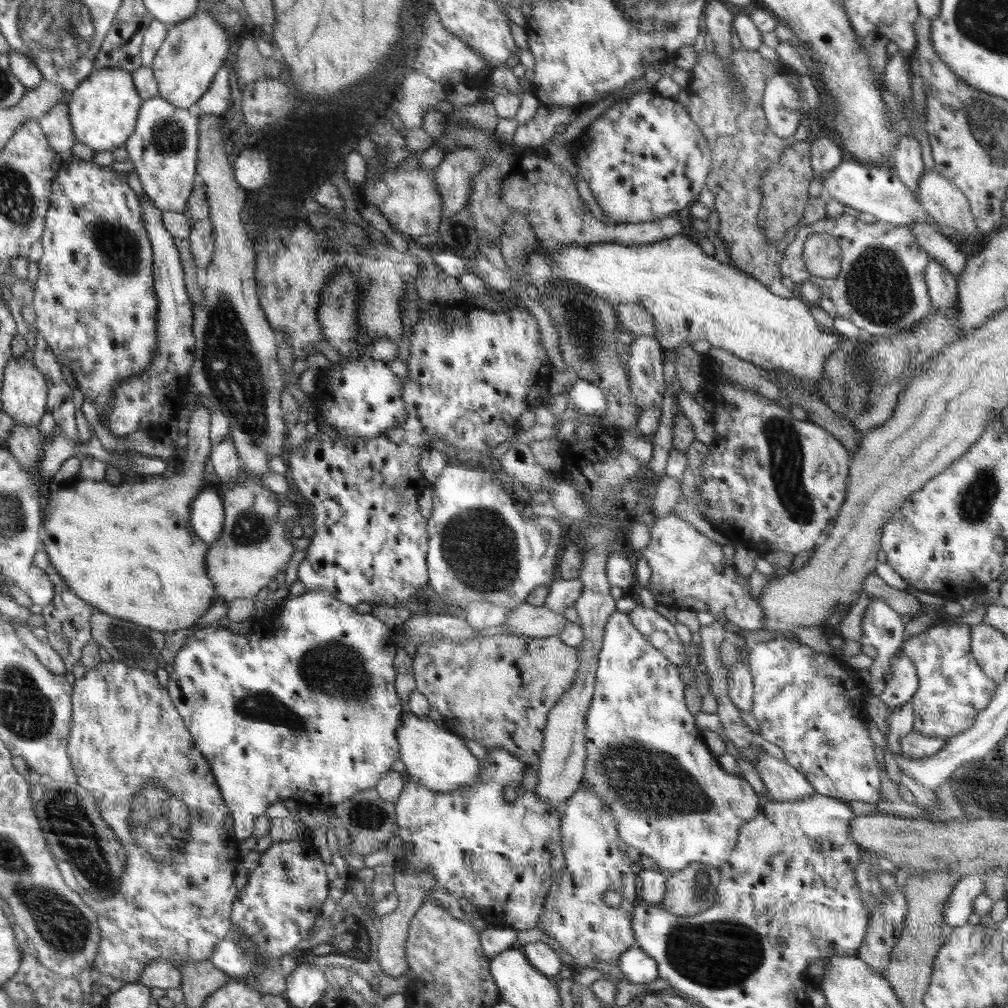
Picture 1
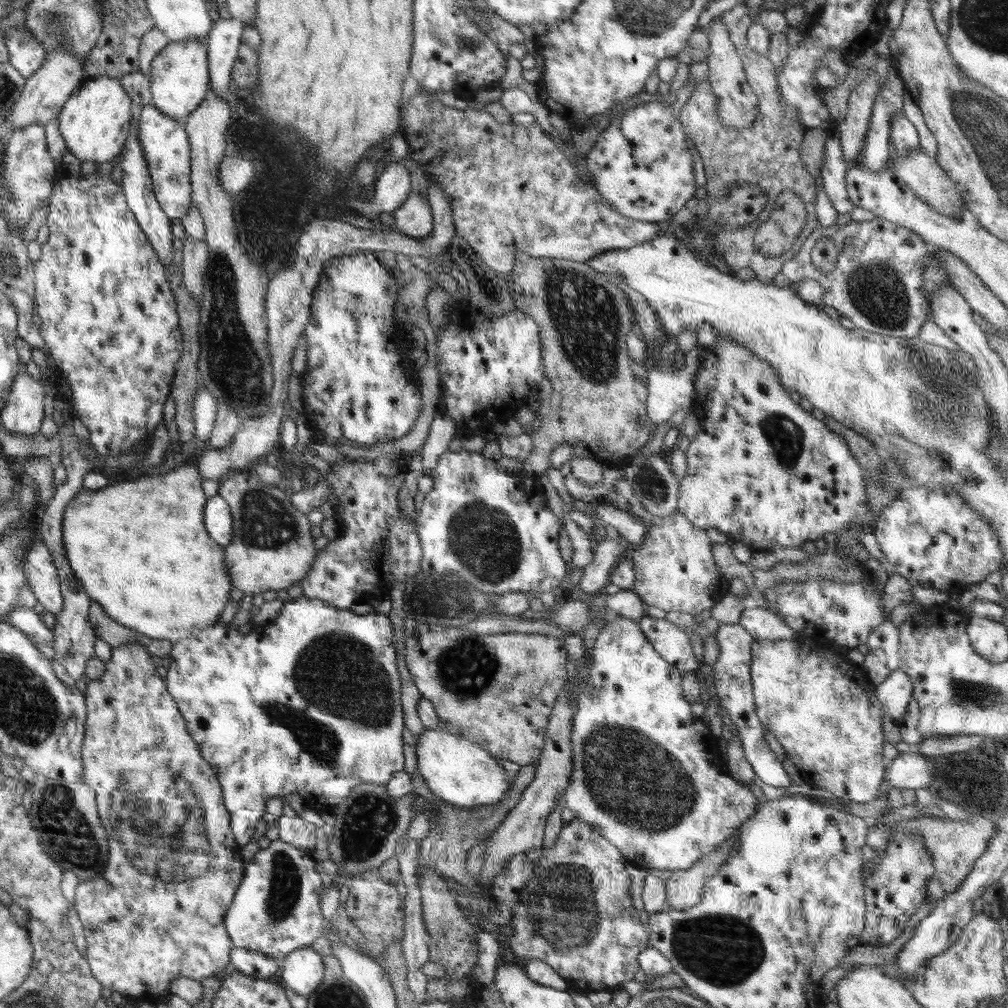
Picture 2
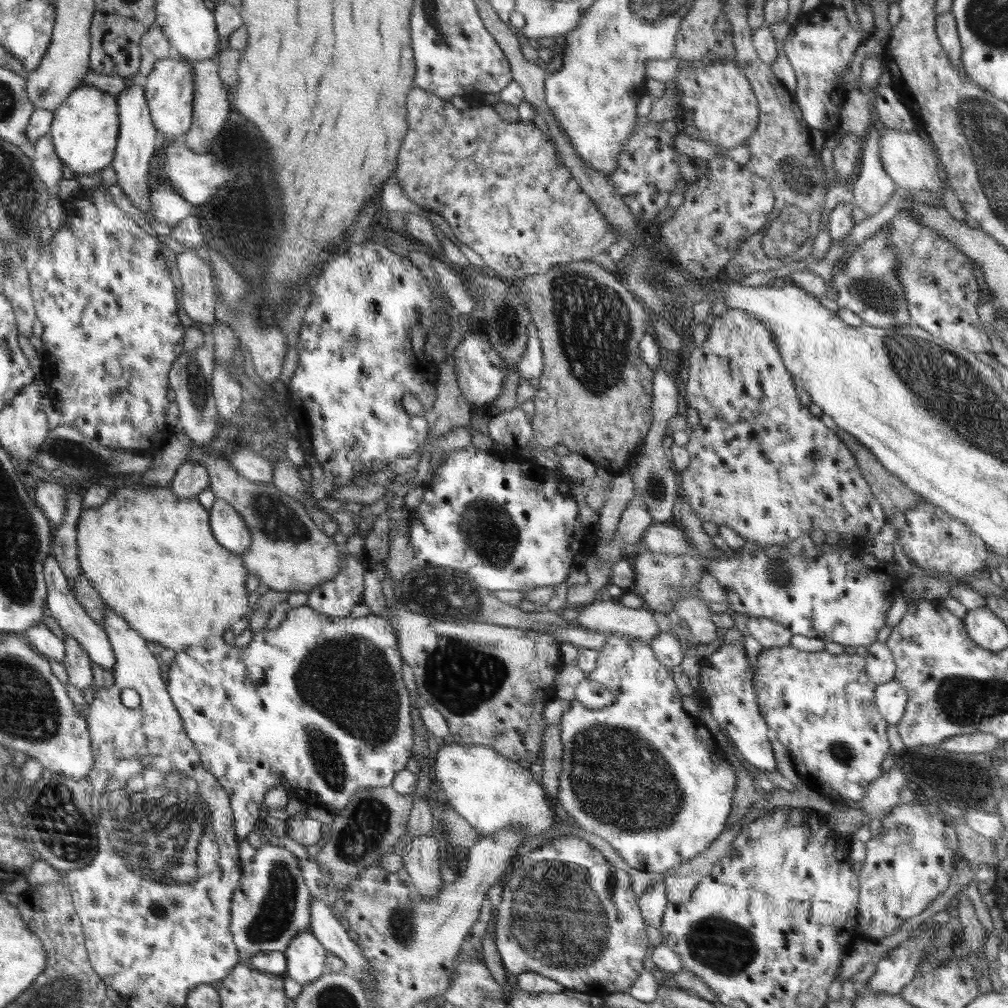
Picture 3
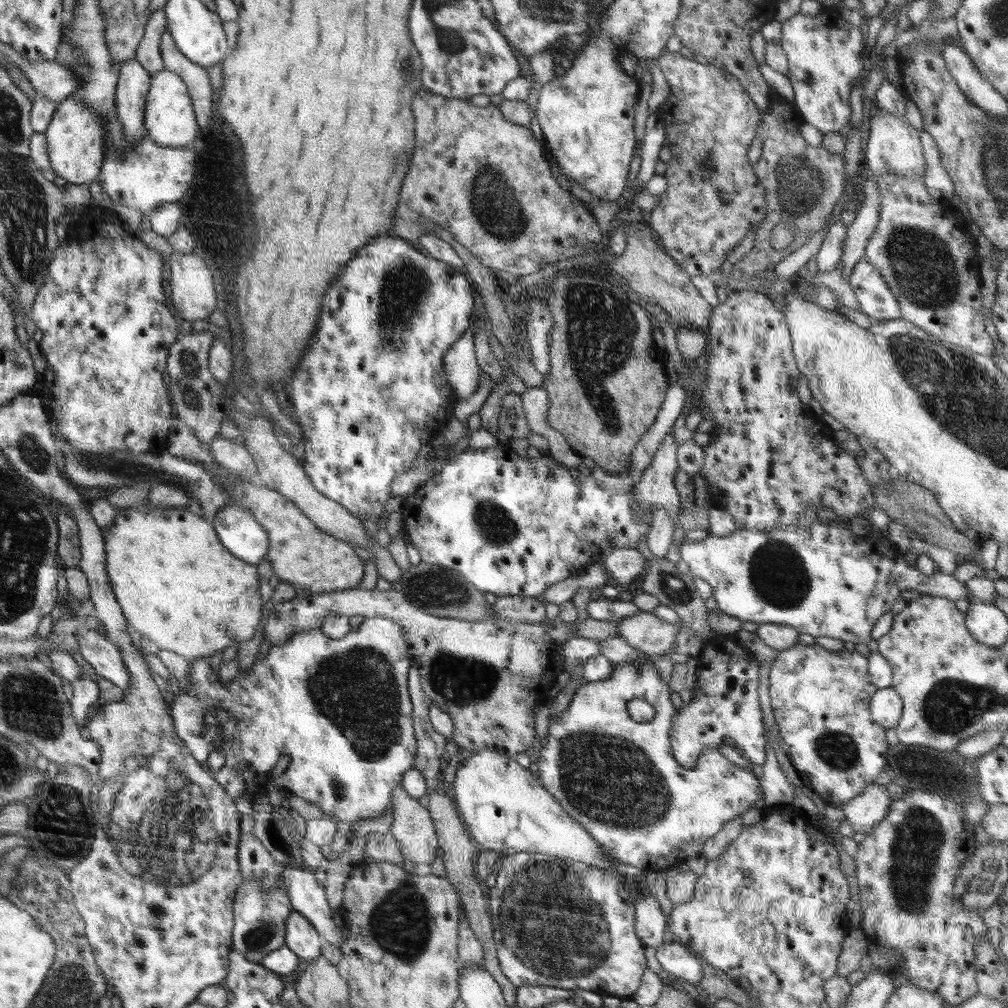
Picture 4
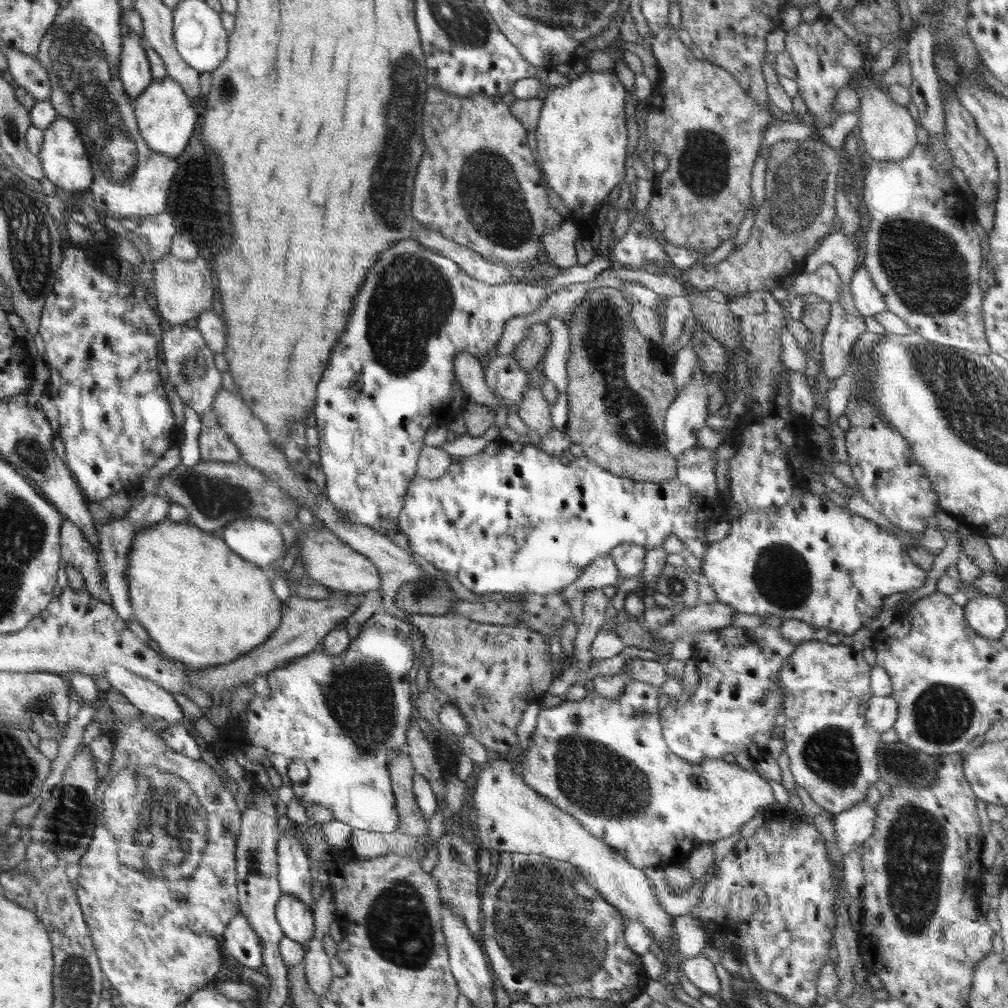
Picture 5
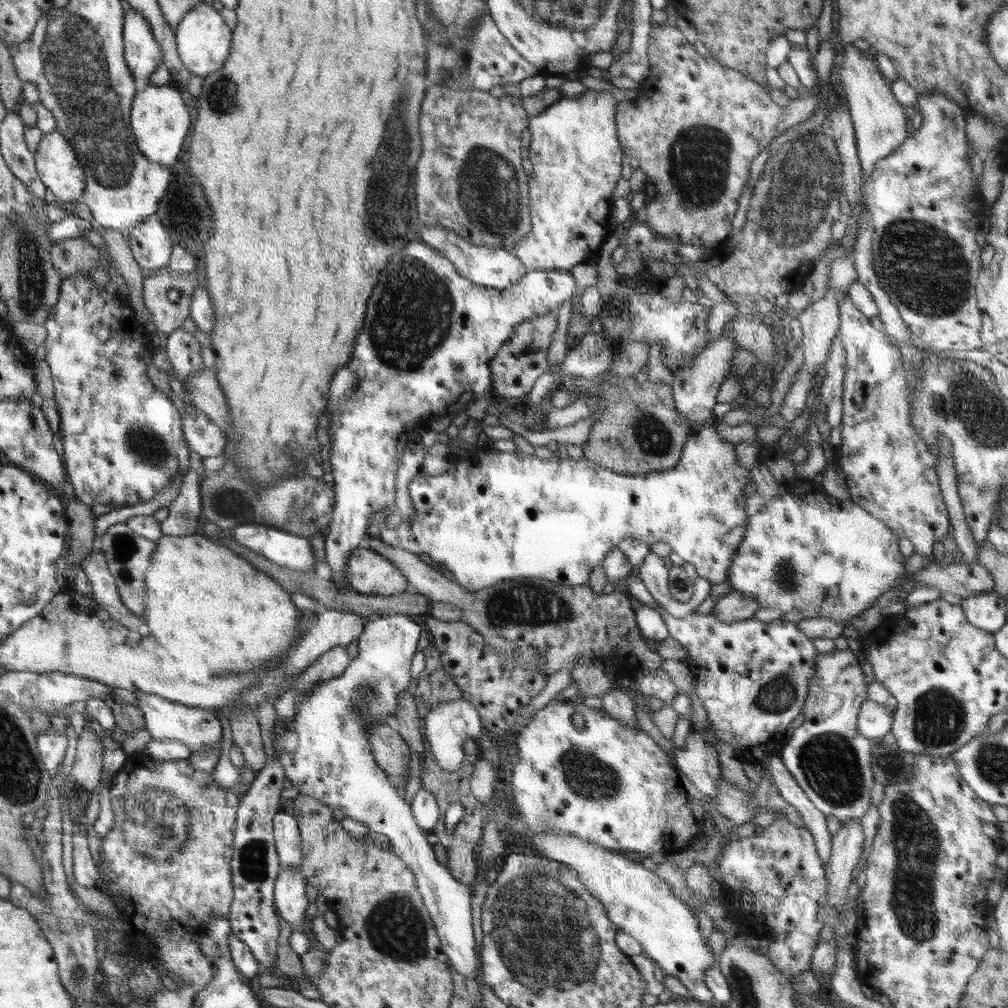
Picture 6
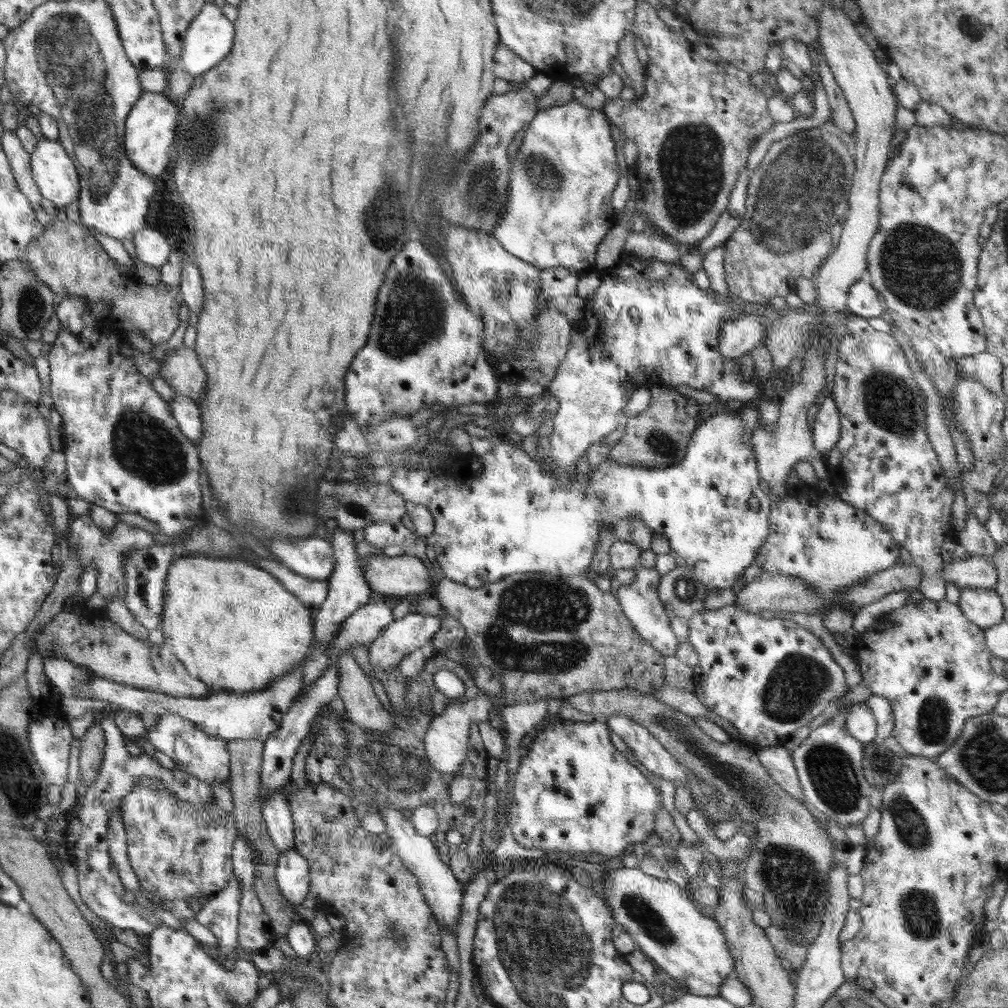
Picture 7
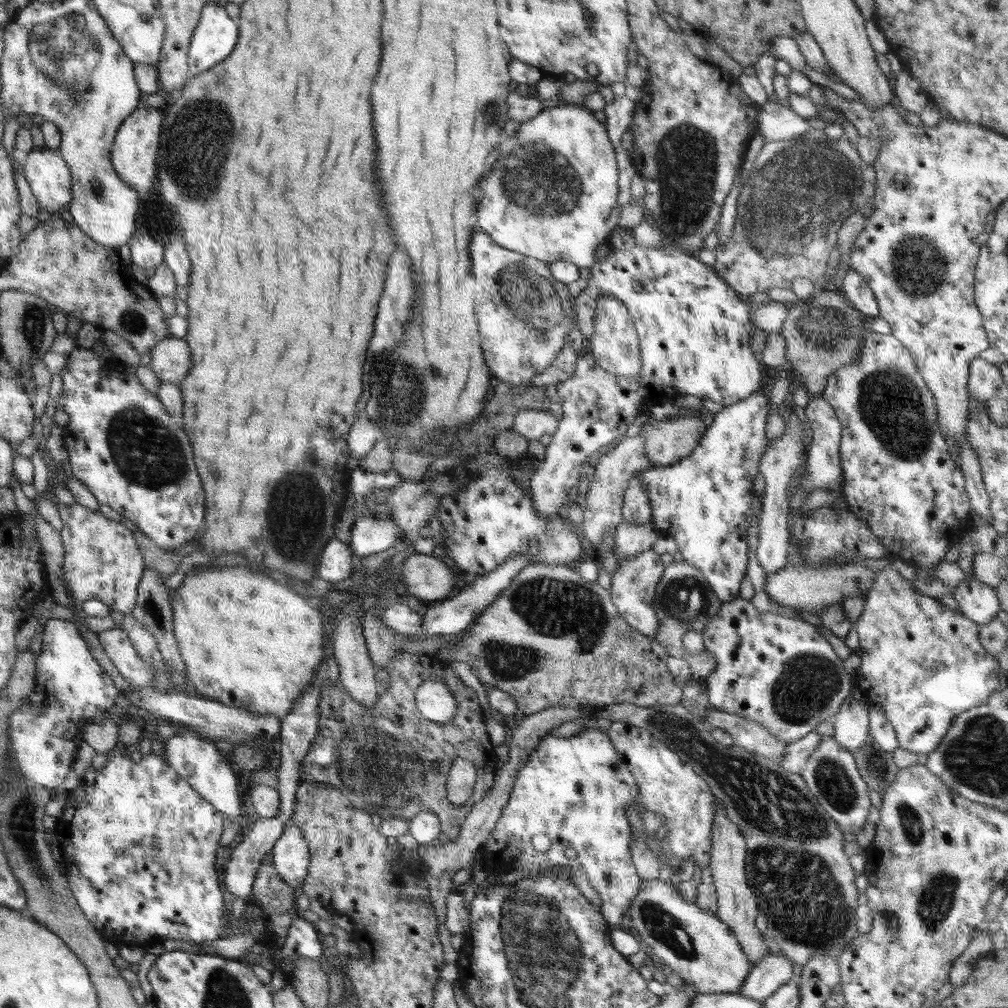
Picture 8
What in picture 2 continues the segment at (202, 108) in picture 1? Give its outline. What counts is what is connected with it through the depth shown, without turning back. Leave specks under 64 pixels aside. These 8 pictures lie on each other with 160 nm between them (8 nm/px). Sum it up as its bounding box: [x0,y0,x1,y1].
[207,13,246,101]

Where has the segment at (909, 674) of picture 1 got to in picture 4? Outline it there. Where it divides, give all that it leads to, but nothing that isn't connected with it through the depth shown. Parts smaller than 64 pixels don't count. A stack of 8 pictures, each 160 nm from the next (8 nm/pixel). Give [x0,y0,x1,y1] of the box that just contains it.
[870,687,902,729]

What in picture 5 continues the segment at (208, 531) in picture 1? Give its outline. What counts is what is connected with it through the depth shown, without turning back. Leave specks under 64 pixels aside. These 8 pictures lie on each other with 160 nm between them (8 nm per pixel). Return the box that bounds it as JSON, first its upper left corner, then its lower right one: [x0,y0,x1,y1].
[222,517,287,567]

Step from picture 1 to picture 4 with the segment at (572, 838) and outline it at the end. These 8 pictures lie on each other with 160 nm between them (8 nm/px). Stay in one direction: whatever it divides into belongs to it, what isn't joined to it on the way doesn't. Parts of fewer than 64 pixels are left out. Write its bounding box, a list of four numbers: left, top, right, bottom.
[486,852,647,998]

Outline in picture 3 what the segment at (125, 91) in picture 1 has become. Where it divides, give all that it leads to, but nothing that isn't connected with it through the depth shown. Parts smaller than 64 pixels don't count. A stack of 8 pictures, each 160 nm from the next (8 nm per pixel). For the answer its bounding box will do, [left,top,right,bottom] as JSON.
[48,86,120,176]

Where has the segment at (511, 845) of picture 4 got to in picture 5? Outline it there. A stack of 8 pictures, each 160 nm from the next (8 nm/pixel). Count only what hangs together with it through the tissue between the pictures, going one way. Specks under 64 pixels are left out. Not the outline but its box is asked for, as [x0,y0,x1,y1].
[472,755,677,954]

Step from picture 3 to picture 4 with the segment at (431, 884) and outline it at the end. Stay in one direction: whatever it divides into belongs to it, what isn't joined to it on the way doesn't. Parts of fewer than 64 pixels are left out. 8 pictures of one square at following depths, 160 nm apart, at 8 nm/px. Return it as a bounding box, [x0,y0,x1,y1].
[391,782,439,864]

